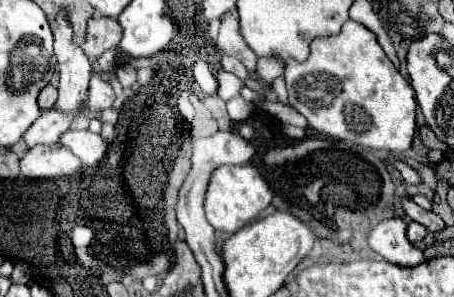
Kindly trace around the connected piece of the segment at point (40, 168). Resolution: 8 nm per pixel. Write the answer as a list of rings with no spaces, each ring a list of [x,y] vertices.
[[[60,143],[38,145],[28,149],[20,159],[20,169],[24,177],[30,179],[54,179],[62,175],[72,175],[82,167],[80,159]]]

